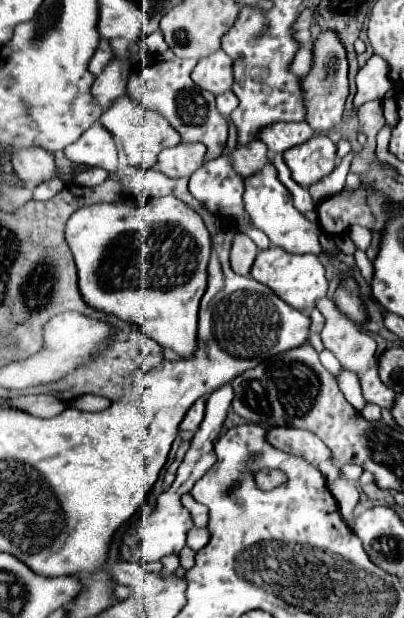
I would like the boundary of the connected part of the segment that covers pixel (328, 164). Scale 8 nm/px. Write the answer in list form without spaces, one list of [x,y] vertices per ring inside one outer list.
[[[317,135],[317,139],[309,139],[309,143],[285,151],[283,157],[293,173],[293,179],[303,189],[309,189],[335,169],[335,153],[335,143],[325,135]]]

